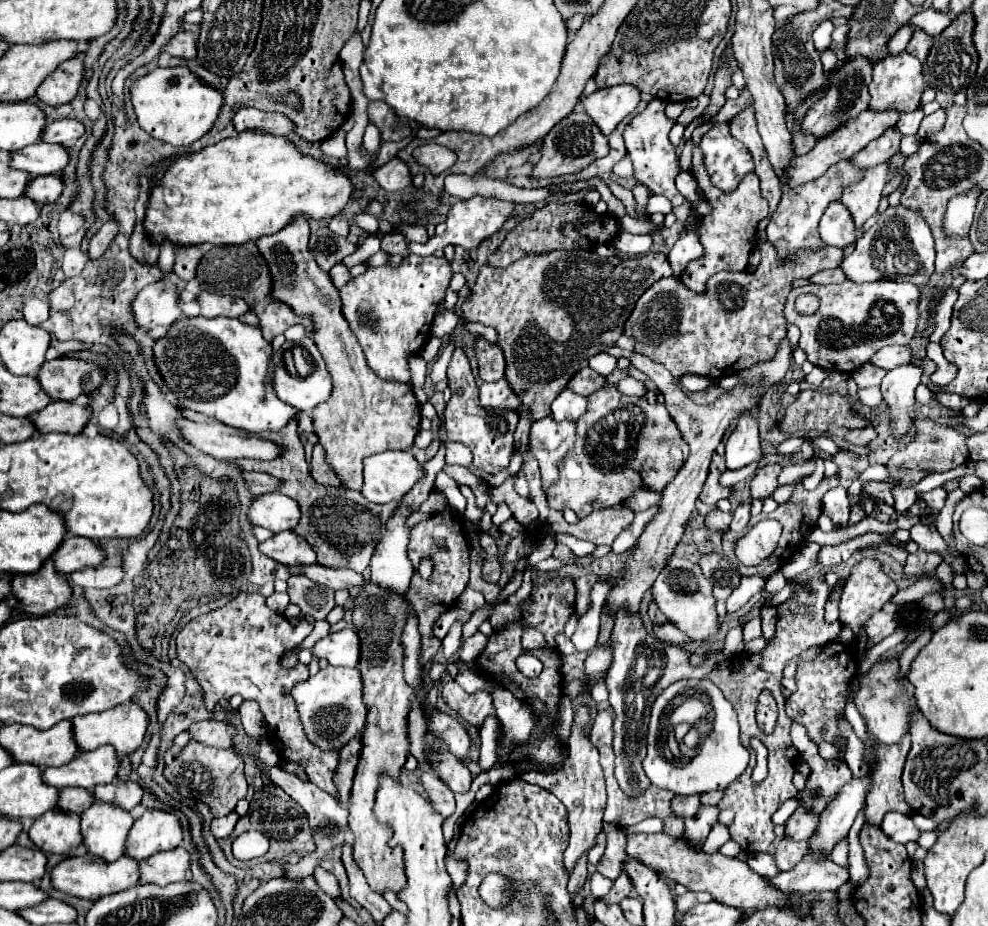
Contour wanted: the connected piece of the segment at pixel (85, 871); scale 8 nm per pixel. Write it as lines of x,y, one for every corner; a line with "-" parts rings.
86,853
82,857
66,857
62,859
52,871
50,871
50,883
56,891
62,891
66,895
72,897
80,897
80,899
90,899
96,901
98,897
110,895
110,893
118,893
124,889
130,889
134,885
138,885
138,861
134,861
132,857
120,857
114,863
108,861
100,861
98,857

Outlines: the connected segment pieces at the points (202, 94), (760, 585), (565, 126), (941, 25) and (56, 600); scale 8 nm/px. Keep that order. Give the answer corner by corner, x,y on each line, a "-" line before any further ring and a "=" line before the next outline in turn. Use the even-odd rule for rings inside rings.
178,65
158,67
148,75
136,79
130,85
130,101
138,125
150,137
170,143
174,147
182,147
192,145
212,129
222,107
222,93
196,79
186,65
=
742,577
740,585
734,589
734,593
726,599
726,609
728,613
740,609
752,595
756,595
760,589
764,589
764,579
762,577
=
572,111
558,125
554,125
554,129
550,129
550,133
542,139
540,153
542,153
542,157
530,173
532,179
570,175
570,173
582,171
592,161
604,157
608,153
608,139
602,135
602,131
594,125
594,121
584,111
582,113
=
930,7
918,13
916,17
912,17
910,23
914,23
918,29
924,29
928,35
934,37
934,35
940,35
952,23
952,20
947,13
941,13
=
44,561
38,573
12,577
10,591
28,615
48,615
64,607
70,599
70,587
66,579
56,573
52,561

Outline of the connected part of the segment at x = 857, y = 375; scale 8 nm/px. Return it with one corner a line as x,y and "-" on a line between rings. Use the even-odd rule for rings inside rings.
866,363
866,365
862,365
862,369
856,369
852,373
852,379
856,381
858,389
864,389
864,387
878,387
884,375
886,375
884,369
878,369
878,367

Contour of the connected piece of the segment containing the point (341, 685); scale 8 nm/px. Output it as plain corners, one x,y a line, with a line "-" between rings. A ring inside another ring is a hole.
332,665
320,669
316,675
294,685
292,697
296,701
306,737
322,751
342,749
364,727
366,705
362,703
362,679
358,669

